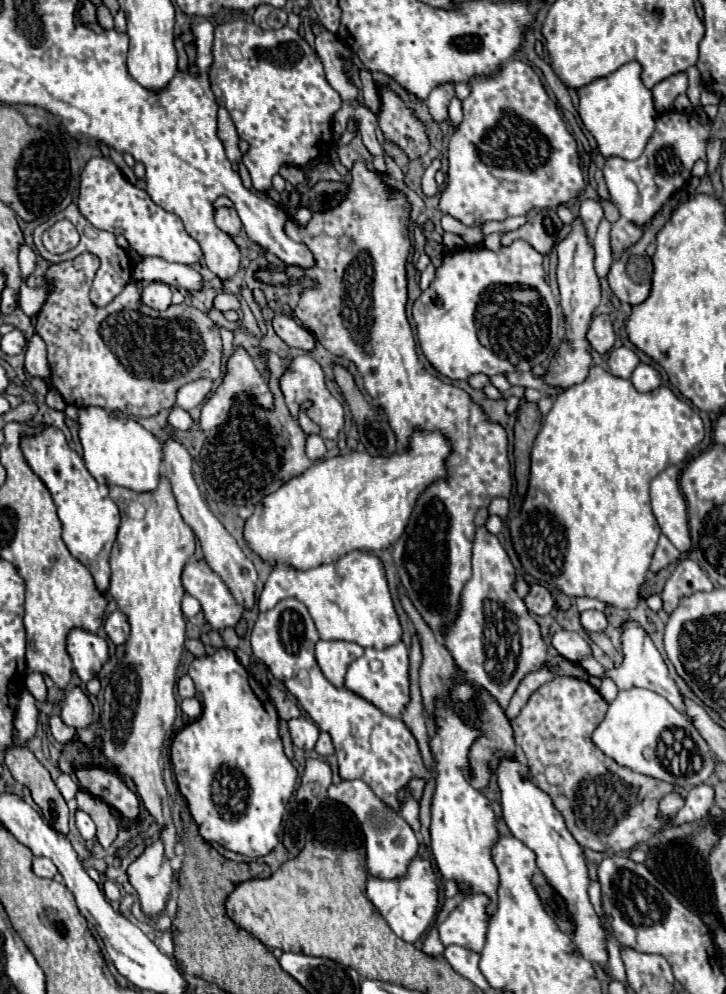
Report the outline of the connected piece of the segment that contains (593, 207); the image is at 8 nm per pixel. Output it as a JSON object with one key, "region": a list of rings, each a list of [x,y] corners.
{"region":[[[584,200],[580,204],[580,218],[584,220],[584,228],[588,228],[588,242],[592,244],[592,238],[596,234],[596,228],[602,220],[602,206],[596,200]]]}

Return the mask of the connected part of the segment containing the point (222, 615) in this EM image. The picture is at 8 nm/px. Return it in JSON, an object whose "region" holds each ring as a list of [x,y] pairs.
{"region":[[[190,560],[182,572],[182,584],[188,594],[192,594],[202,604],[206,622],[214,630],[236,626],[242,618],[244,608],[236,604],[226,584],[216,572],[208,568],[204,560]]]}

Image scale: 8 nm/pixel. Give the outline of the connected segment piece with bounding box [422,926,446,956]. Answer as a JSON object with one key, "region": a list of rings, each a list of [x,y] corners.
{"region":[[[432,926],[432,930],[428,932],[428,936],[426,936],[426,940],[424,940],[424,952],[426,954],[430,954],[430,956],[440,956],[442,952],[444,952],[444,944],[440,944],[440,934],[438,934],[438,928],[436,926]]]}

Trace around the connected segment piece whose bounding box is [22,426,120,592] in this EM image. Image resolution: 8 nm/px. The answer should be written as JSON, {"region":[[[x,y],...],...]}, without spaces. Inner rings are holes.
{"region":[[[48,426],[42,434],[24,438],[22,452],[30,468],[40,476],[54,498],[58,518],[62,522],[62,538],[68,550],[92,572],[98,590],[106,592],[110,584],[110,550],[120,526],[120,510],[110,498],[108,486],[98,484],[92,478],[82,458],[68,446],[64,434],[58,428]]]}

